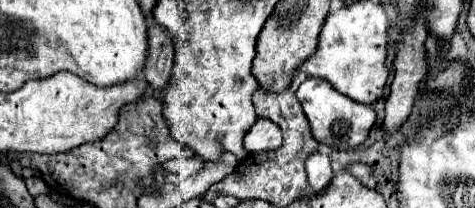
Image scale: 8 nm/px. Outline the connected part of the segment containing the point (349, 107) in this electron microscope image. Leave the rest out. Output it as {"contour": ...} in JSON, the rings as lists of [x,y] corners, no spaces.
{"contour":[[[307,77],[307,81],[303,81],[297,89],[297,99],[303,105],[303,111],[311,125],[311,133],[317,143],[329,145],[333,149],[353,149],[361,145],[375,123],[375,111],[371,105],[363,105],[349,99],[347,95],[341,95],[325,79]]]}

